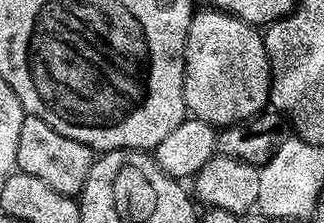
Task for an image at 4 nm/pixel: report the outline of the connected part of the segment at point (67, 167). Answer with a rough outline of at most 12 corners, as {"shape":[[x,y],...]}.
{"shape":[[25,117],[16,170],[54,192],[84,191],[94,151]]}

